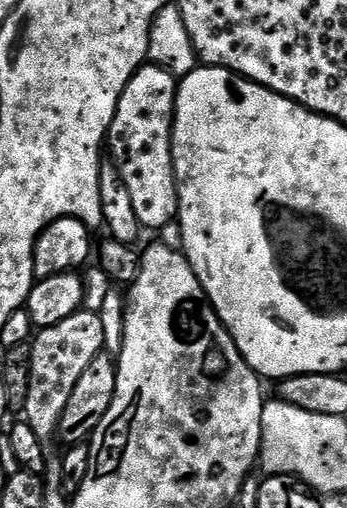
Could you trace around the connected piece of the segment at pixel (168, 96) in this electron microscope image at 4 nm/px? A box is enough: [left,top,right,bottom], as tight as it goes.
[110,65,179,231]

